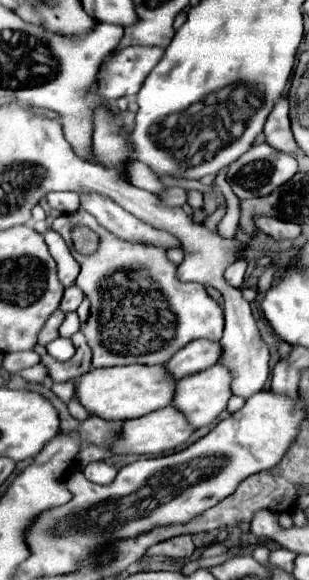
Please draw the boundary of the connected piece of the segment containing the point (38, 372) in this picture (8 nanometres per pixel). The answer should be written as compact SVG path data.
M41 364L21 370L19 376L21 376L23 380L27 380L27 382L35 382L35 384L41 384L41 382L47 382L47 380L49 380L49 374L47 374L47 370L45 370Z

